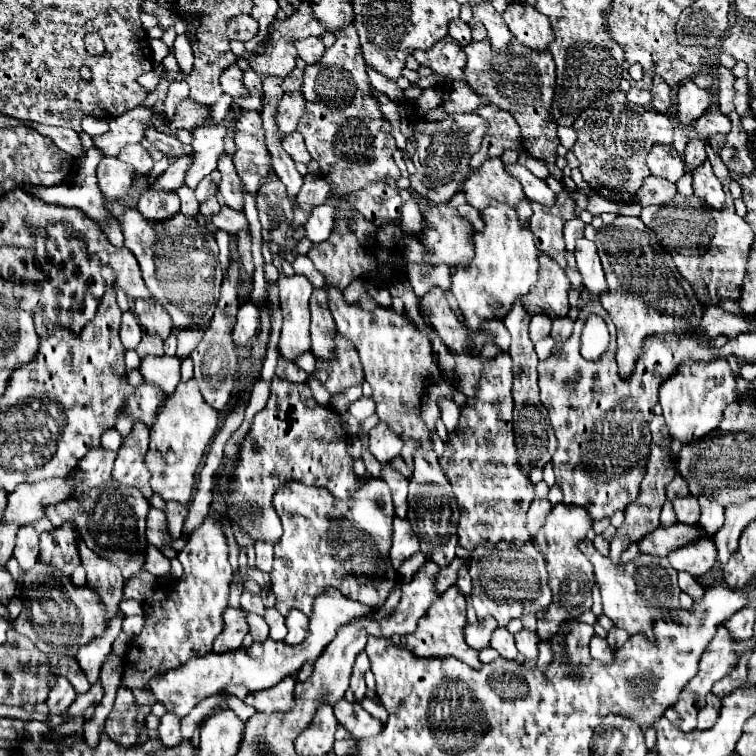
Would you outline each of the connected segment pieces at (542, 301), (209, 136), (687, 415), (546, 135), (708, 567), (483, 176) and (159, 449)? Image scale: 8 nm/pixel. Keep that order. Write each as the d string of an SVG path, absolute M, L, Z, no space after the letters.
M543 253L539 255L539 281L533 287L533 293L527 293L521 297L523 309L533 315L533 313L545 313L551 319L567 317L569 311L569 301L567 301L567 291L569 291L569 279L565 271L553 261L551 257L545 257Z
M207 123L195 129L193 133L193 161L185 175L187 187L197 187L199 181L209 175L217 167L217 157L223 151L223 137L225 137L223 123Z
M725 359L703 363L703 361L683 361L673 377L663 381L659 389L659 405L663 409L663 417L667 421L669 433L673 439L681 443L693 443L721 423L723 409L737 399L737 383L735 375Z
M513 37L513 45L497 53L491 49L489 39L471 41L465 47L467 67L465 75L469 85L485 99L489 99L499 109L509 111L521 127L523 149L535 159L543 159L555 179L561 181L561 171L555 165L555 149L559 145L557 125L549 119L549 109L555 93L555 65L549 51L533 51L521 45Z
M701 537L689 545L683 545L681 549L675 549L669 553L669 561L675 571L703 577L717 565L717 547L713 545L713 537Z
M487 159L477 171L473 171L463 185L463 193L467 203L479 211L489 207L491 201L515 207L523 199L521 183L505 171L501 159Z
M191 379L181 383L173 395L167 397L165 407L161 407L157 421L151 429L151 445L145 457L145 465L151 471L151 489L161 495L163 501L177 501L187 505L193 495L195 475L207 451L207 445L213 441L213 435L219 427L219 413L203 399L197 389L197 381Z

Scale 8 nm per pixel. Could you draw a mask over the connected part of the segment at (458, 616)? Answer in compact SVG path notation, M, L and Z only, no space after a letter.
M455 585L449 587L437 601L433 601L433 605L421 617L415 633L403 635L403 637L401 635L393 635L393 643L407 647L417 657L449 657L451 655L451 657L457 657L459 661L467 663L469 667L479 669L481 667L479 653L475 649L471 649L465 643L465 639L463 639L463 627L467 625L465 605L467 605L467 599L459 593L459 589Z

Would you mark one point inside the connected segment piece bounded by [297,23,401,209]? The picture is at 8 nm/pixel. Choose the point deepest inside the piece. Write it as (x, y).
(342, 124)

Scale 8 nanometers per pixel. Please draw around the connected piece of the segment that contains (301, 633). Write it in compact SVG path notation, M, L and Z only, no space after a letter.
M293 609L287 617L285 617L285 627L287 627L287 637L285 637L285 641L289 643L289 645L295 645L295 643L299 643L301 639L305 639L307 637L307 623L309 623L309 617L307 615L303 615L301 611L297 611L297 609Z

